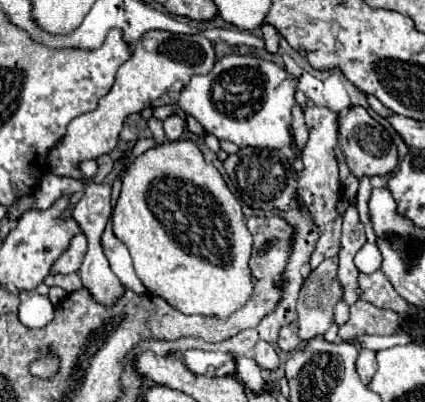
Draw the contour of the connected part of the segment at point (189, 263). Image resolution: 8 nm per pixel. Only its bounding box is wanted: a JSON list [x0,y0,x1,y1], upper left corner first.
[111,142,255,320]

